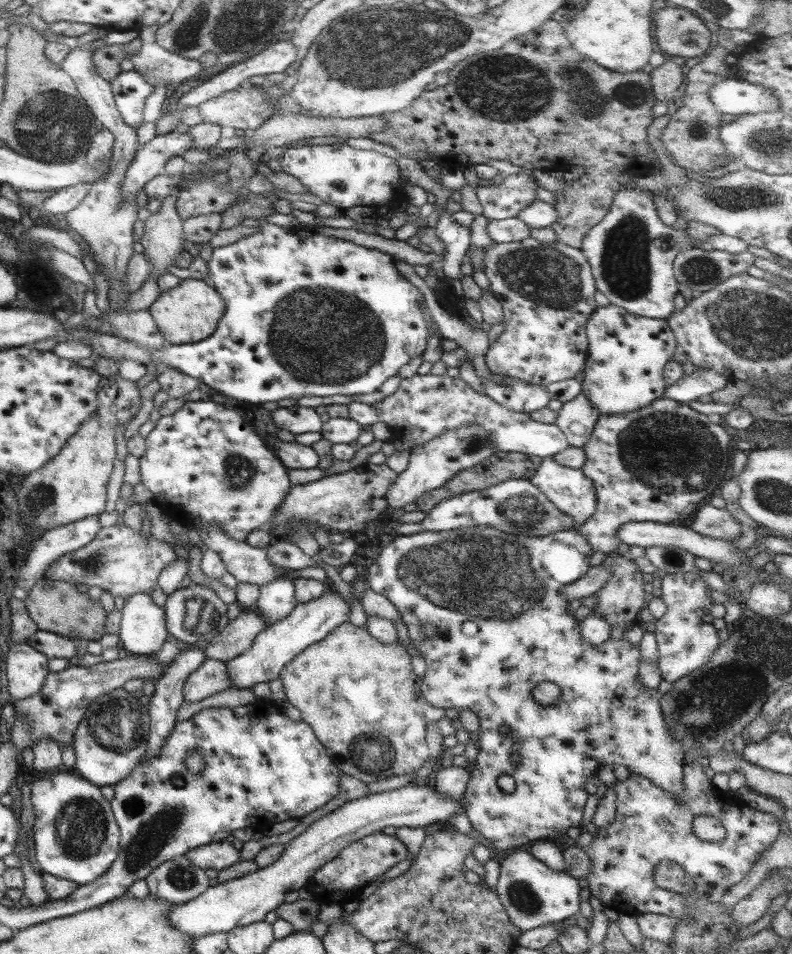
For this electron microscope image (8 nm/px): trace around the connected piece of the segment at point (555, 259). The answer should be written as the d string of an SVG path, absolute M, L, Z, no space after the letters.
M531 237L521 241L490 245L485 253L483 274L489 281L489 290L502 309L503 331L489 345L483 360L493 374L508 376L545 387L551 382L574 378L585 362L587 337L585 322L596 310L595 285L589 263L577 248L562 243L539 243Z

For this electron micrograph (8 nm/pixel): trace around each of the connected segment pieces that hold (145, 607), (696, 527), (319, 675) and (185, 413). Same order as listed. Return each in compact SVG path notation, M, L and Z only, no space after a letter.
M149 591L124 600L119 625L119 646L127 656L155 658L167 638L164 609L151 601Z
M703 504L694 514L689 528L695 532L723 541L731 541L741 534L741 525L727 510Z
M347 620L333 628L323 640L308 646L300 654L297 654L297 656L285 664L285 667L280 671L279 679L283 685L285 701L295 707L295 709L301 713L301 721L313 729L313 735L315 735L317 741L325 747L325 751L327 751L327 755L329 755L329 759L332 760L333 765L335 765L342 774L354 777L365 785L391 776L411 775L417 768L421 768L425 759L428 758L428 748L427 744L425 744L427 723L422 714L421 701L418 699L418 694L416 693L416 676L412 672L410 658L402 645L397 642L392 644L380 644L380 642L375 640L363 627L354 626Z
M187 401L171 416L160 416L144 439L146 450L138 459L140 483L151 492L151 501L170 520L196 531L205 524L217 524L229 538L237 541L245 541L245 536L255 528L270 532L271 518L291 486L288 471L233 410L213 401Z

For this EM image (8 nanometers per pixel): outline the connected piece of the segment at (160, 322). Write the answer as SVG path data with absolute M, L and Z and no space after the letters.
M187 278L185 280L179 280L179 283L175 287L167 289L166 291L160 291L159 296L157 296L157 299L149 306L147 312L153 318L159 334L161 334L167 343L187 344L203 340L213 333L217 326L217 321L219 321L224 314L224 303L219 297L219 293L215 292L213 287L208 286L202 280Z

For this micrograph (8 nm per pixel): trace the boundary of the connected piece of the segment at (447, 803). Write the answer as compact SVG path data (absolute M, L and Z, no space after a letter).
M408 784L403 788L377 794L368 794L359 799L345 801L341 806L313 821L297 837L291 839L281 856L271 864L258 868L233 880L208 886L199 896L174 905L167 919L172 928L185 935L203 936L216 932L227 932L236 927L263 921L265 914L281 904L287 892L305 886L314 872L326 862L334 859L346 845L372 832L381 831L385 826L423 828L433 822L446 822L462 808L460 799L445 797L429 786Z

